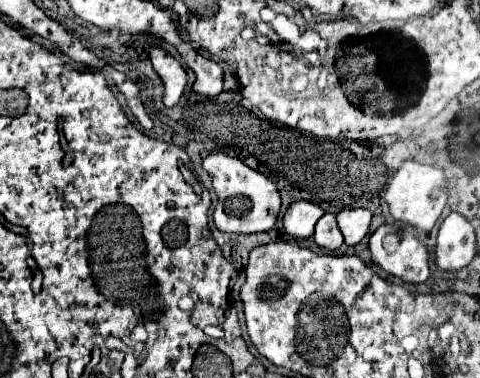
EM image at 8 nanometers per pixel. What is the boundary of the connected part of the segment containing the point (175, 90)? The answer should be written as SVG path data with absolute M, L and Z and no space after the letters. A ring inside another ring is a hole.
M151 47L149 49L149 57L151 57L151 63L153 63L155 71L161 75L161 81L165 83L163 103L167 107L173 107L181 99L183 89L187 85L185 67L161 47Z

